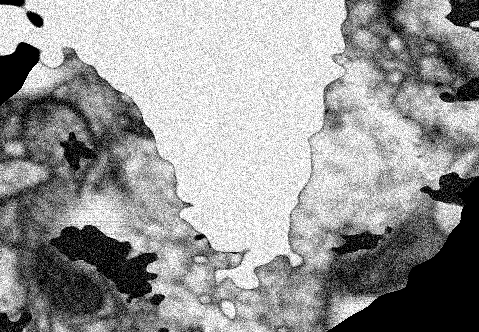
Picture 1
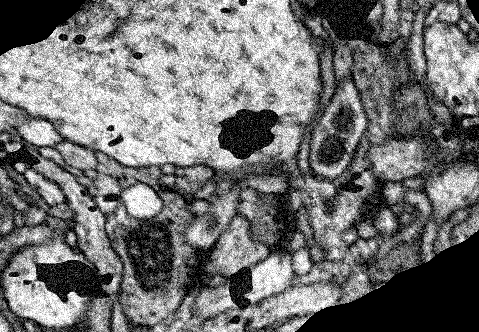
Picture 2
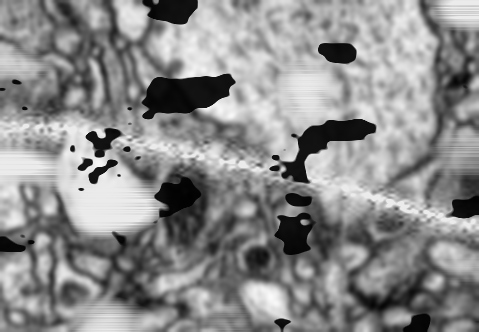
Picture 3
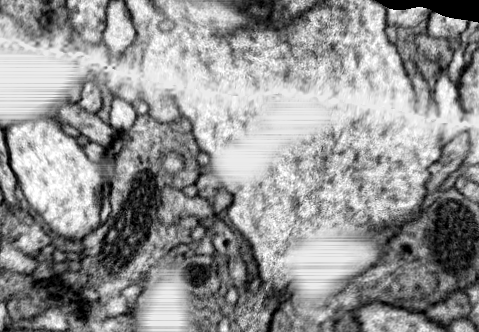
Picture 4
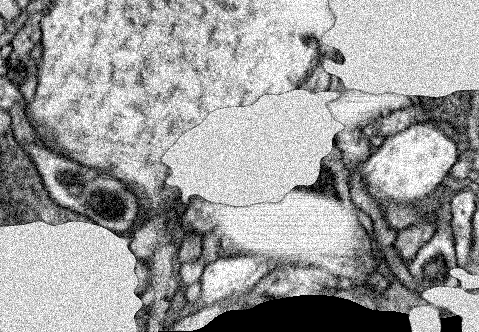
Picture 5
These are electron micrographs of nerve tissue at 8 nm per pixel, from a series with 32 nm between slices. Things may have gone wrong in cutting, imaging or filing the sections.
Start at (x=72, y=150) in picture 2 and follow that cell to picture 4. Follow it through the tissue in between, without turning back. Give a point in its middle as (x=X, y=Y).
(x=162, y=109)

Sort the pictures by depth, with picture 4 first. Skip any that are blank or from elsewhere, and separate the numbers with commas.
4, 1, 3, 5, 2

